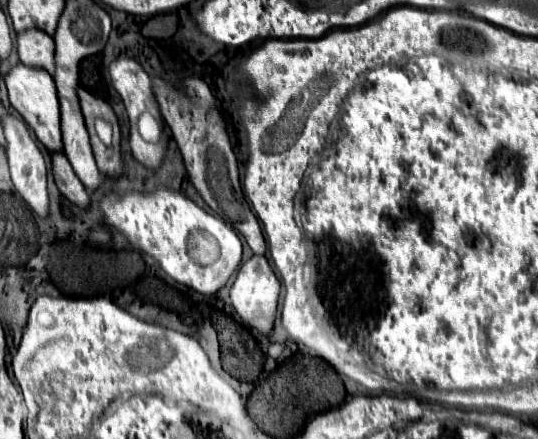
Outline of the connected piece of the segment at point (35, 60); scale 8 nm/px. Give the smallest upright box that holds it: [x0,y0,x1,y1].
[17,29,53,73]

